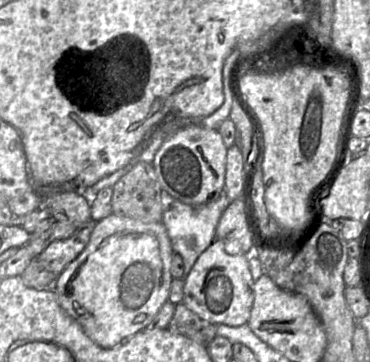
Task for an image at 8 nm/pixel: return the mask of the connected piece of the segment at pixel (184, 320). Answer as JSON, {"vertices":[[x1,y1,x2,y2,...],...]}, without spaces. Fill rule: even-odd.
{"vertices":[[184,303,175,305,175,312,168,328,174,334,183,335,196,343,207,346,217,336,217,325,201,319]]}

